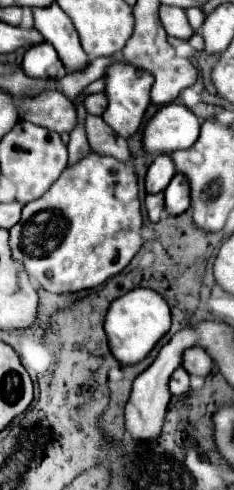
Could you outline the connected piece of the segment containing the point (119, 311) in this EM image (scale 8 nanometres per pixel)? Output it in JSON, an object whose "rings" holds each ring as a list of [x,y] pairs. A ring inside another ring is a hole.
{"rings":[[[134,288],[110,304],[104,328],[114,358],[120,364],[138,364],[150,354],[156,342],[170,330],[170,308],[164,302],[164,298],[160,298],[158,292],[148,288]]]}

